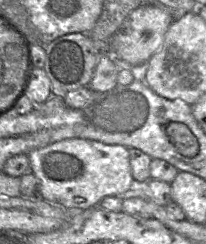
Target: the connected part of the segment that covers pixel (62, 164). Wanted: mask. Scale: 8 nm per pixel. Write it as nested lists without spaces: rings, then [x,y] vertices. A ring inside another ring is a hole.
[[[71,138],[55,142],[28,153],[30,172],[39,180],[42,199],[68,210],[82,210],[98,206],[107,196],[123,197],[134,178],[131,172],[129,150],[121,145]]]

